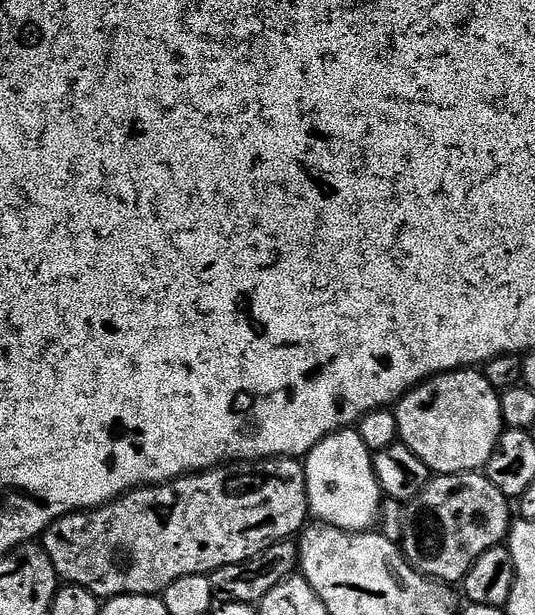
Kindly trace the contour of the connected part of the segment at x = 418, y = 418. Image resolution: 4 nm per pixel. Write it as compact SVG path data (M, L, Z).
M475 368L448 370L420 382L418 386L412 386L394 407L402 445L408 446L435 476L482 471L504 429L499 395L500 391L495 390L493 384L489 384L489 380L485 380L482 372Z

